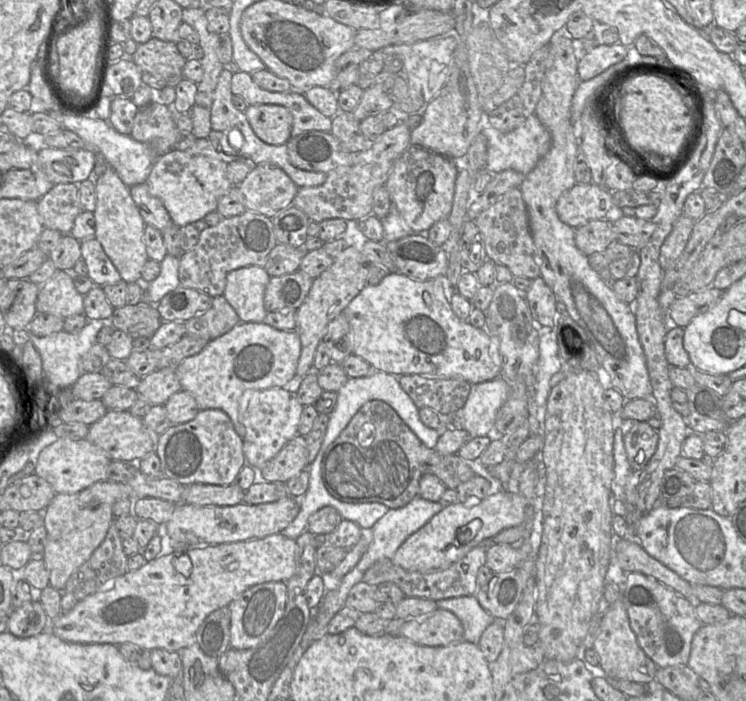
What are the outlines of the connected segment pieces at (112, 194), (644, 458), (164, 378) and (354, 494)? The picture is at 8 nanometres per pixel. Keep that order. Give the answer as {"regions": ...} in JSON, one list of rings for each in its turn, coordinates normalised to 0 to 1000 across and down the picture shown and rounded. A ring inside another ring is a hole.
{"regions":[[[[145,235],[139,247],[129,255],[127,271],[127,340],[166,402],[189,402],[190,387],[200,369],[192,340],[196,320],[174,278],[174,267],[168,264],[154,243]]],[[[865,601],[846,603],[836,621],[836,635],[843,660],[853,673],[859,673],[878,646],[882,635],[882,615]]],[[[233,525],[210,526],[192,538],[182,553],[185,568],[202,578],[221,578],[225,569],[244,551]]],[[[512,571],[491,573],[473,593],[465,609],[440,636],[430,660],[430,680],[438,700],[464,718],[511,718],[521,726],[534,726],[562,708],[563,683],[568,676],[582,676],[602,698],[637,679],[635,663],[610,649],[591,649],[571,638],[543,605],[532,588]]]]}

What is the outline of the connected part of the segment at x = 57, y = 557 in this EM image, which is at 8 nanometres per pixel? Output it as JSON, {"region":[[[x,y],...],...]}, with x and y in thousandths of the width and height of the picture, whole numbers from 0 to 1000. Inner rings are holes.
{"region":[[[137,685],[103,703],[75,703],[56,732],[62,753],[62,775],[56,796],[66,815],[66,835],[79,843],[126,785],[138,773],[149,745],[150,723],[162,712],[182,713],[178,698],[166,688]]]}

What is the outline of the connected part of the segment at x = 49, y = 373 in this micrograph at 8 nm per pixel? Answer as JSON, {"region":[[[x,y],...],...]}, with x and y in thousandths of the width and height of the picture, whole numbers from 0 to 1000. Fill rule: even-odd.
{"region":[[[118,456],[115,464],[103,475],[91,475],[83,471],[59,481],[51,481],[39,474],[39,484],[55,511],[63,561],[90,563],[95,549],[110,534],[113,506],[129,489],[129,478],[141,462],[147,461],[139,456]]]}

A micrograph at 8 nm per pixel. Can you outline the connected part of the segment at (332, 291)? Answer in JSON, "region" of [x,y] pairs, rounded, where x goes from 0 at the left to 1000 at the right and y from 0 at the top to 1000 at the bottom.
{"region":[[[465,351],[448,375],[420,398],[417,412],[405,435],[398,441],[398,474],[403,486],[403,506],[398,522],[398,541],[420,528],[424,498],[433,486],[440,462],[456,448],[465,435],[493,407],[492,395],[496,372],[483,359],[483,352]]]}

